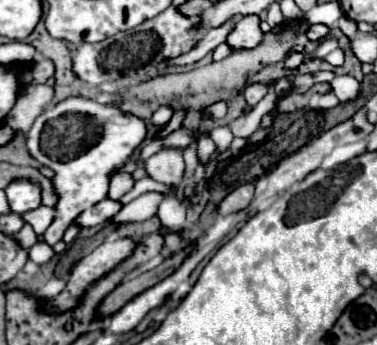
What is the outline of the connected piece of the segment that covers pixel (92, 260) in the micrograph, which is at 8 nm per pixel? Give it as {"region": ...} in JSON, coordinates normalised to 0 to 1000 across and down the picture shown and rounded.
{"region":[[[353,693],[273,699],[231,745],[199,762],[172,843],[146,867],[125,867],[119,896],[135,896],[135,901],[188,896],[188,884],[210,872],[210,849],[220,849],[220,838],[231,838],[231,826],[241,826],[252,803],[273,803],[273,791],[289,791],[305,768],[316,768],[316,757],[326,757],[326,745],[347,739],[353,710],[358,710]]]}

